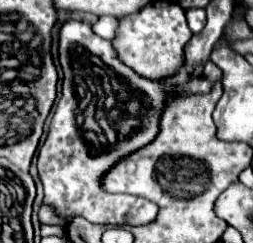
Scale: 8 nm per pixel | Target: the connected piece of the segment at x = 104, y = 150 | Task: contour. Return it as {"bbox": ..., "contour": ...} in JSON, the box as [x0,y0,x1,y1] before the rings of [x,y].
{"bbox":[38,19,212,227],"contour":[[[74,19],[60,29],[60,65],[64,71],[62,97],[56,105],[56,119],[52,117],[48,137],[38,153],[44,203],[54,207],[64,223],[70,223],[74,215],[114,227],[150,223],[158,213],[156,204],[133,195],[106,193],[102,179],[120,159],[156,139],[162,111],[172,95],[208,93],[212,83],[204,77],[194,77],[180,85],[150,81],[126,67],[116,57],[110,41],[94,35],[90,25]]]}

